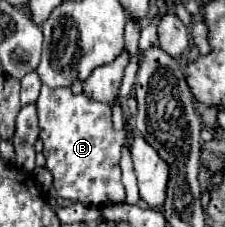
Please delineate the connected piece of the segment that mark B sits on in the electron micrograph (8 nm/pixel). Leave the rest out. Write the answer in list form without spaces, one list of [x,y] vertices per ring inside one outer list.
[[[43,86],[35,102],[39,116],[39,138],[43,140],[43,156],[53,174],[55,194],[71,202],[85,202],[95,206],[125,202],[125,188],[121,184],[121,148],[131,144],[125,130],[113,130],[111,106],[95,102],[85,94],[71,94],[69,88]]]

